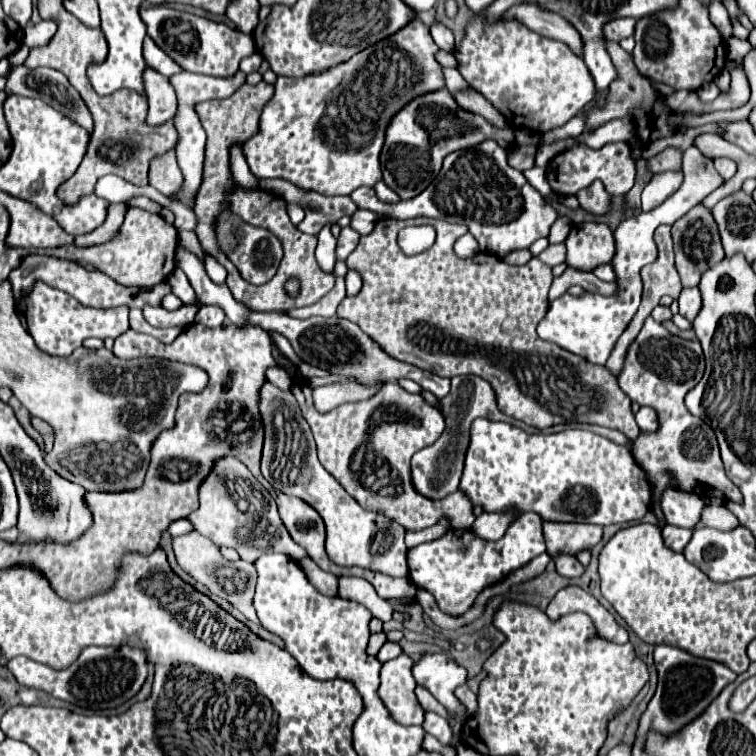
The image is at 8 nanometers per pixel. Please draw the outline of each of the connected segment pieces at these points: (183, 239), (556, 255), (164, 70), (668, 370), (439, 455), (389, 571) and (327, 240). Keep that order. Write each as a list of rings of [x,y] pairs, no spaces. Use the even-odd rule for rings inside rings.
[[[179,231],[178,242],[180,242],[179,244],[181,244],[183,248],[191,250],[191,252],[195,252],[203,262],[205,261],[205,254],[194,231]]]
[[[551,244],[537,258],[543,260],[545,264],[563,264],[565,262],[565,246],[563,244]]]
[[[145,36],[145,42],[143,42],[143,58],[149,68],[153,68],[155,72],[159,72],[163,76],[171,76],[171,74],[181,72],[179,66],[149,36]]]
[[[651,316],[645,320],[639,336],[631,342],[627,356],[625,356],[625,364],[623,370],[619,372],[619,386],[621,390],[637,404],[641,406],[651,406],[657,410],[659,416],[659,430],[655,434],[639,434],[637,440],[633,440],[633,456],[637,460],[637,464],[647,472],[647,478],[653,486],[653,510],[659,516],[659,520],[663,520],[663,514],[657,508],[659,502],[659,494],[665,488],[679,488],[679,490],[687,490],[687,492],[697,492],[703,496],[715,496],[715,498],[727,498],[733,502],[743,502],[741,490],[727,478],[721,456],[719,456],[719,446],[717,446],[717,438],[715,432],[711,430],[711,426],[703,426],[701,418],[695,418],[693,414],[689,414],[689,410],[685,408],[685,394],[699,382],[699,378],[703,376],[705,370],[705,360],[703,360],[703,352],[699,342],[691,342],[691,340],[683,340],[679,336],[673,336],[669,330],[665,330],[659,322],[655,322]],[[665,470],[673,470],[675,480],[669,480],[665,476]]]
[[[473,374],[455,376],[451,382],[451,392],[447,394],[447,398],[441,400],[441,404],[443,404],[447,428],[435,444],[419,450],[413,456],[415,464],[411,468],[411,476],[413,476],[413,484],[419,488],[441,488],[441,480],[443,480],[443,488],[449,488],[449,492],[451,492],[451,490],[459,488],[461,470],[463,470],[463,454],[467,448],[467,430],[469,430],[471,422],[479,416],[485,416],[489,420],[503,420],[503,422],[511,422],[513,418],[505,416],[499,410],[491,384]],[[427,482],[431,482],[431,484],[427,484]]]
[[[267,382],[261,394],[261,416],[265,424],[263,476],[283,494],[295,494],[319,512],[327,528],[325,550],[337,566],[359,566],[387,576],[407,576],[407,546],[403,542],[405,528],[387,520],[383,514],[369,512],[351,498],[339,482],[321,466],[317,446],[309,424],[301,416],[297,400],[291,392],[271,388]]]
[[[327,224],[319,234],[317,234],[317,238],[319,238],[319,244],[317,244],[317,262],[319,262],[319,266],[323,268],[323,270],[333,270],[333,266],[335,266],[335,248],[337,248],[337,240],[335,240],[335,236],[331,234],[331,224]]]

